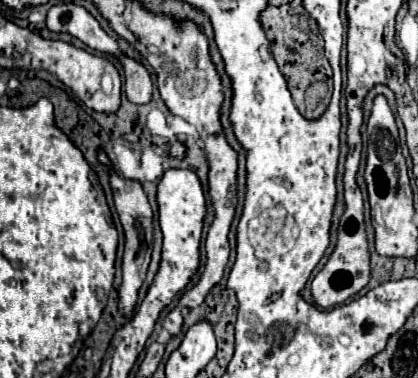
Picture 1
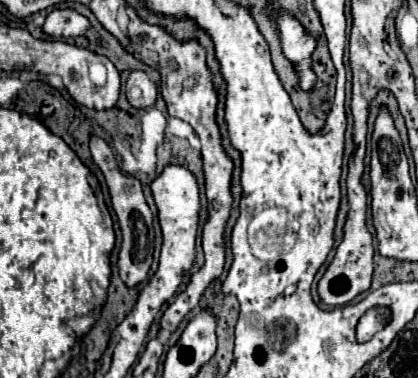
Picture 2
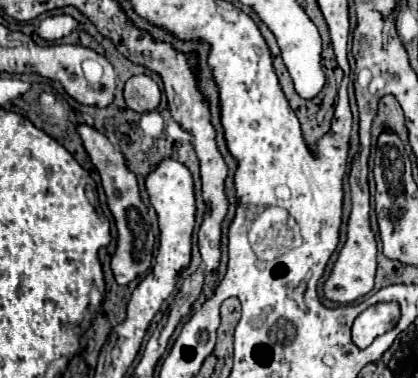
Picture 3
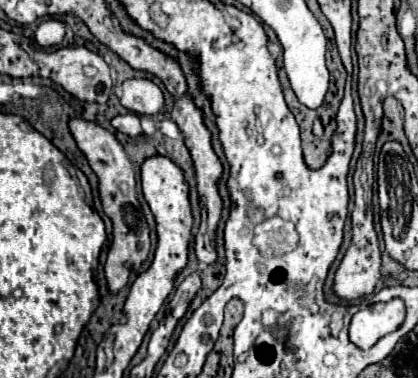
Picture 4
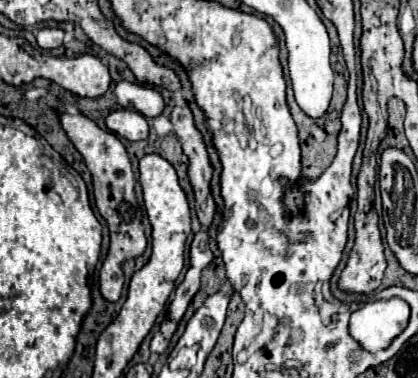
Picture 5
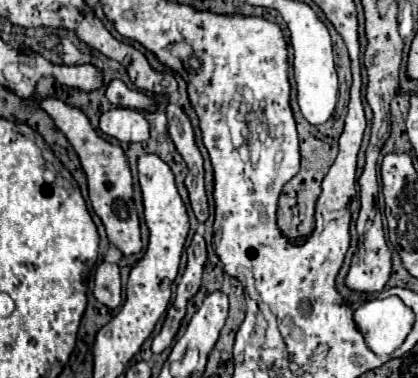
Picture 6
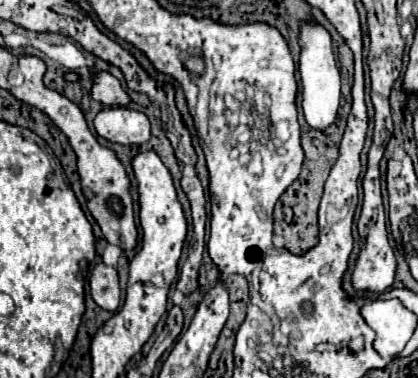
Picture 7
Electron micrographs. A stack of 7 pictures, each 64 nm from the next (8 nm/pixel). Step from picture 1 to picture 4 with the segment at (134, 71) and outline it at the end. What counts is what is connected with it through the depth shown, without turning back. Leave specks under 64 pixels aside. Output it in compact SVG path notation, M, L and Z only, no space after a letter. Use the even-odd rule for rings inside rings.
M132 78L130 82L122 84L122 98L120 104L136 114L160 114L164 108L162 90L146 78Z

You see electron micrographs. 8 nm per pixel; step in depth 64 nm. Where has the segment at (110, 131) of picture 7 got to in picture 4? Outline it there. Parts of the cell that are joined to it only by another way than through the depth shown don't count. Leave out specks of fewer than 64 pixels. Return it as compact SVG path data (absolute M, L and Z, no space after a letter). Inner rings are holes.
M118 114L112 118L110 122L118 132L130 136L130 138L138 138L144 136L144 130L140 126L140 116L138 114Z

